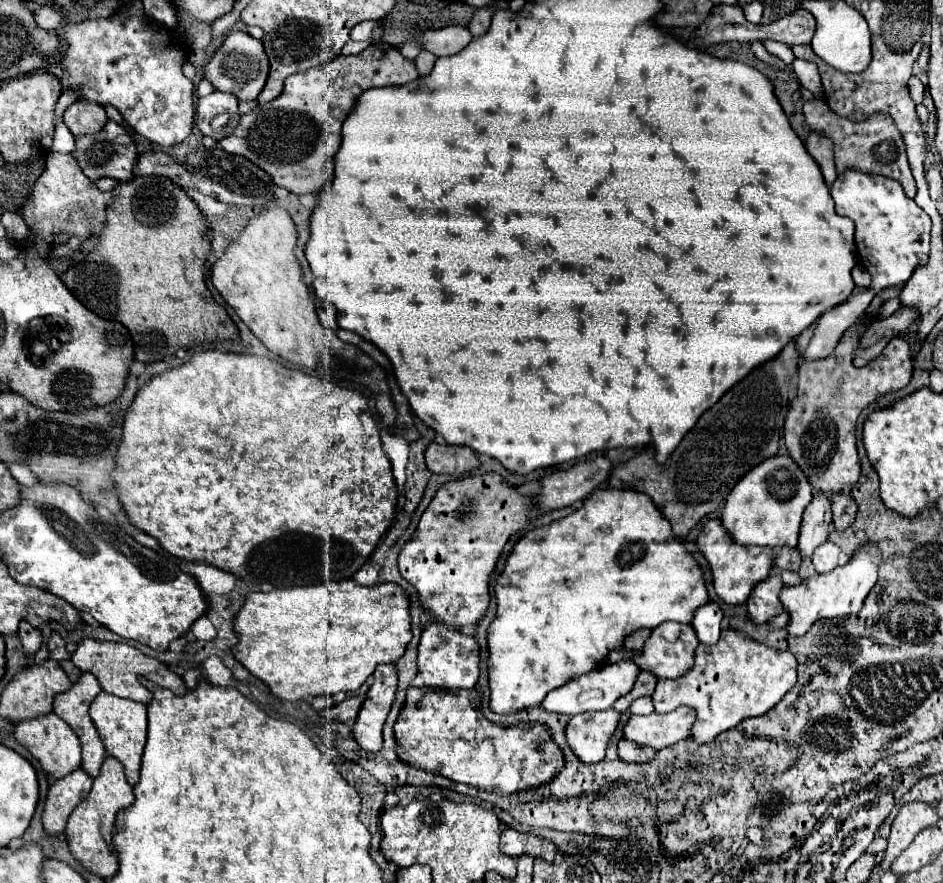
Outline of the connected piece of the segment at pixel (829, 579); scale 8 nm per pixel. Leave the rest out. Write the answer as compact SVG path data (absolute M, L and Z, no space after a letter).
M864 544L850 556L850 560L844 566L836 566L828 574L814 574L802 580L798 586L784 586L780 600L784 608L788 608L790 612L788 632L792 636L802 636L820 618L834 618L858 612L862 608L864 598L876 584L878 566L880 566L880 548L876 544Z

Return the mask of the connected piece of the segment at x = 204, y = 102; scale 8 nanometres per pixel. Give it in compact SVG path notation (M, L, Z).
M216 90L198 100L196 116L198 116L196 126L200 128L200 132L204 136L222 140L222 138L230 136L240 122L238 98L234 94Z

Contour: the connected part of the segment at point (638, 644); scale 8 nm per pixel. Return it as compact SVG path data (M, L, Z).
M648 628L636 630L636 632L632 632L632 634L624 640L624 646L630 648L630 650L640 650L640 648L644 646L644 642L646 642L648 636L650 636L650 630L648 630Z

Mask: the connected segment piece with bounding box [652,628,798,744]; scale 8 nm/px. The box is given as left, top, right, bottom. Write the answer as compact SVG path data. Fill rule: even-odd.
M724 628L720 640L712 646L700 644L696 648L696 664L676 680L658 680L652 694L656 712L672 712L678 706L696 710L692 736L704 744L714 740L720 732L734 728L738 722L762 716L774 708L786 692L796 684L796 658L790 652L760 644L738 630Z

